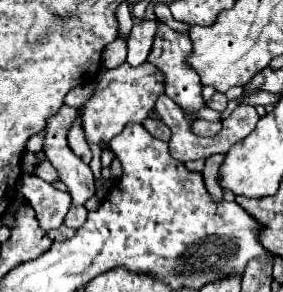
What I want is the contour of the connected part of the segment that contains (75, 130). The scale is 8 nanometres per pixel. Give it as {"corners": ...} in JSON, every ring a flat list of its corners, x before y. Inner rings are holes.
{"corners":[[81,118,75,120,75,126,69,130,69,136,67,136,67,144,71,148,71,152,75,156,79,156,83,162,91,162,91,150,85,142,85,136,81,132]]}

